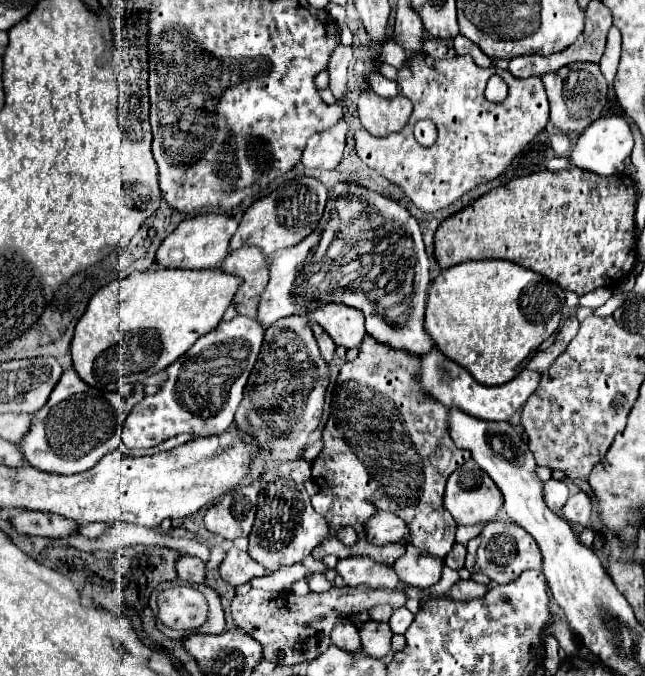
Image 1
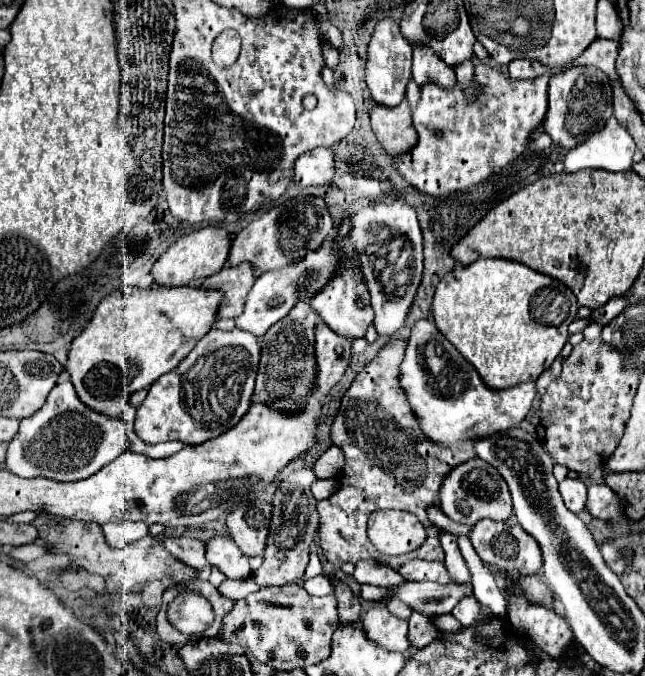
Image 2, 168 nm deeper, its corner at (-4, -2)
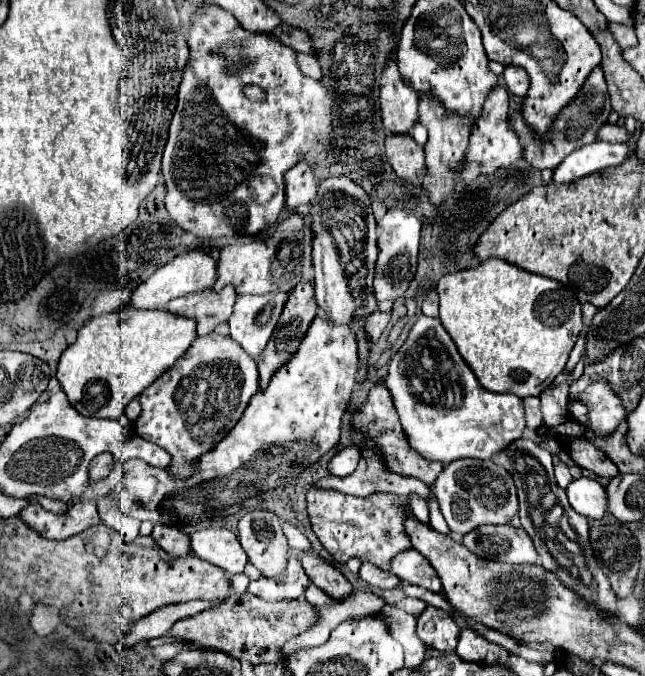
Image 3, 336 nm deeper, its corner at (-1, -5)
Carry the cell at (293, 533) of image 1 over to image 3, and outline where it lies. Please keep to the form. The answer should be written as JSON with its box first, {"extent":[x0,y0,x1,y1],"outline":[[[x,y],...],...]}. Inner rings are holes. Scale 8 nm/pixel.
{"extent":[248,555,310,601],"outline":[[[290,555],[288,567],[282,575],[274,579],[262,577],[258,581],[252,581],[248,585],[248,593],[266,601],[292,601],[292,599],[300,599],[308,585],[310,579],[298,561],[298,555]]]}

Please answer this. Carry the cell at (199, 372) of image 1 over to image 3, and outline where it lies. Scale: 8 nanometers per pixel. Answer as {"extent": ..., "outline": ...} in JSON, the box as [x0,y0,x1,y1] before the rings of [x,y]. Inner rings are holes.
{"extent":[134,333,258,479],"outline":[[[218,333],[198,337],[188,351],[138,397],[142,413],[134,423],[134,431],[172,455],[168,465],[172,477],[188,479],[198,469],[198,457],[226,437],[258,389],[256,361],[242,351],[236,341]]]}

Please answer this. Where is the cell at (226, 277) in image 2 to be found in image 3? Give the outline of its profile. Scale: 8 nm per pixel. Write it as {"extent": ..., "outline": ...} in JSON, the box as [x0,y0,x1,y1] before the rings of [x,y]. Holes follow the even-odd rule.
{"extent":[166,287,238,335],"outline":[[[224,287],[220,293],[216,291],[200,291],[200,293],[190,293],[178,299],[172,299],[166,305],[166,311],[182,317],[196,319],[196,333],[208,335],[218,323],[228,321],[232,315],[232,307],[236,303],[238,293],[234,287]]]}

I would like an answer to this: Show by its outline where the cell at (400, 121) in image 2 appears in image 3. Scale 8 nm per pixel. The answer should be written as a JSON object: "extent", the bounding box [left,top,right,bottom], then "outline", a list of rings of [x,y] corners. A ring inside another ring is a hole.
{"extent":[386,135,424,185],"outline":[[[388,135],[386,155],[400,179],[420,185],[418,171],[424,167],[424,147],[420,147],[410,135]]]}

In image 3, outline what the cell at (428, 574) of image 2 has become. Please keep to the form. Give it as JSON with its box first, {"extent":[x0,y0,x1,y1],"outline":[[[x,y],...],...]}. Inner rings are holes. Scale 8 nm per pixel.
{"extent":[390,547,442,593],"outline":[[[410,547],[410,551],[402,551],[402,555],[396,555],[392,559],[390,571],[410,585],[420,585],[434,593],[442,593],[438,573],[430,565],[430,561],[426,561],[424,555],[420,555],[414,547]]]}

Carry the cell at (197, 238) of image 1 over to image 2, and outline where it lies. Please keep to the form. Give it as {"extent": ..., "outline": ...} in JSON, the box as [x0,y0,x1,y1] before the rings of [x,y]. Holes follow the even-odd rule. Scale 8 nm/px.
{"extent":[151,226,231,286],"outline":[[[205,226],[199,228],[191,234],[181,236],[175,244],[171,244],[161,258],[153,264],[151,268],[151,276],[155,278],[157,284],[165,284],[165,286],[187,286],[191,284],[195,278],[205,278],[211,276],[215,272],[219,272],[227,258],[229,258],[229,248],[231,248],[231,236],[225,228],[221,226]]]}

